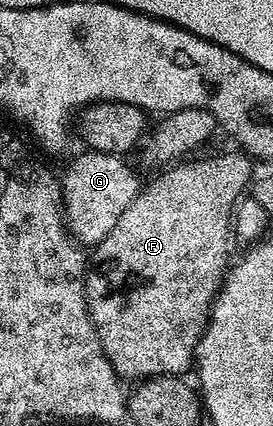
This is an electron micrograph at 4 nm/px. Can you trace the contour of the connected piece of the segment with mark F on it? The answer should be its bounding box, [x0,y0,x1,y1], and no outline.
[86,149,254,381]

